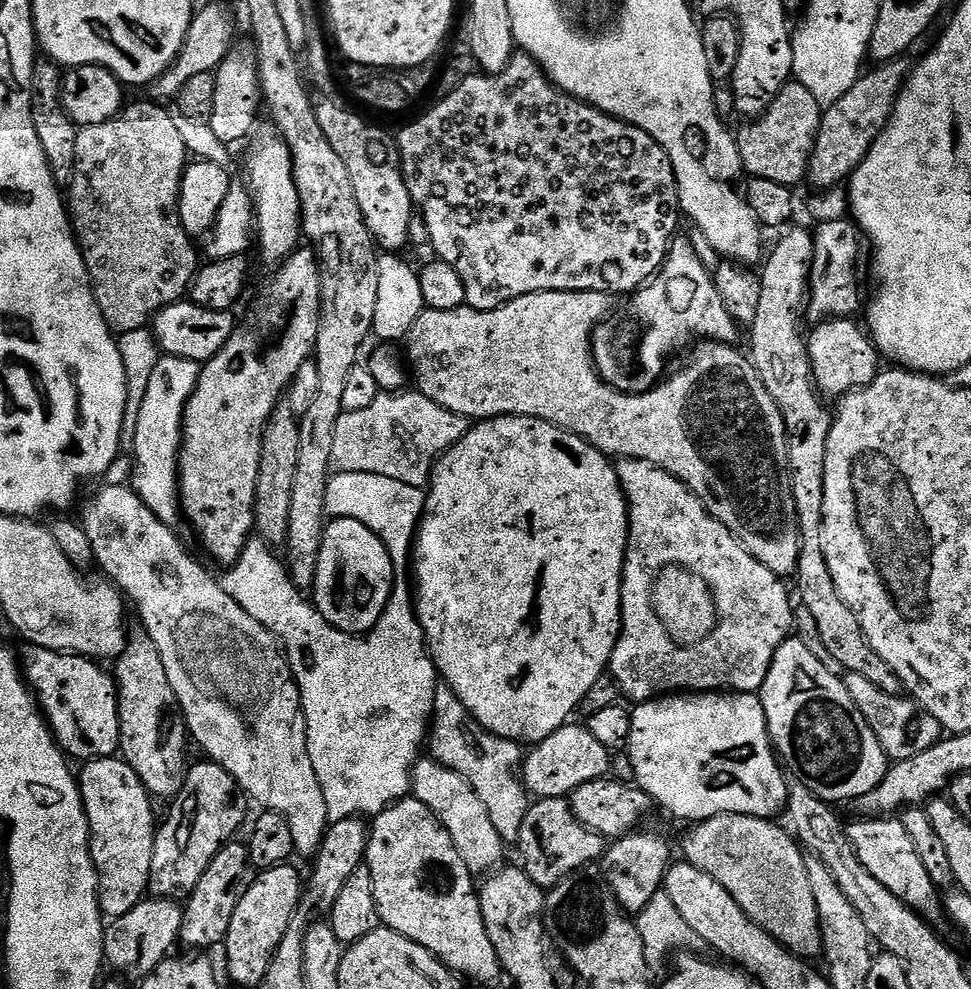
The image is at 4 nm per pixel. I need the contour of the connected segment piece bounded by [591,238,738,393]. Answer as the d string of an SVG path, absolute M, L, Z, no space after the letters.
M673 239L668 250L668 257L664 259L660 271L644 287L637 288L625 300L628 301L621 308L619 305L615 311L605 316L591 334L592 361L596 367L596 373L605 384L609 384L611 388L616 388L620 392L647 392L665 375L664 359L679 344L686 343L688 336L700 336L696 338L717 344L735 345L737 343L737 322L726 312L725 306L722 306L718 291L713 284L713 273L700 261L695 246L688 240Z

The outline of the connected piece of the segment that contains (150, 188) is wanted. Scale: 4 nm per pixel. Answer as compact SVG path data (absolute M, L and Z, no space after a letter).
M160 102L152 104L129 103L110 122L102 122L98 126L86 126L78 131L78 146L74 149L74 170L72 179L66 188L66 207L72 221L72 235L76 238L76 244L80 248L82 258L86 262L88 276L92 279L92 293L100 307L102 318L108 323L108 328L113 334L148 328L160 309L168 304L181 303L189 295L192 279L196 276L196 270L200 267L201 257L196 257L196 248L193 237L180 224L180 182L184 177L184 169L190 160L188 147L178 135L178 129L174 127L174 115L167 112L165 105Z

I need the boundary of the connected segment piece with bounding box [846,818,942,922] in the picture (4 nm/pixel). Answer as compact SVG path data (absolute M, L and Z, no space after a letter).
M856 818L846 831L854 854L890 894L894 894L906 907L912 908L919 916L929 922L936 922L942 916L942 892L936 883L926 874L926 866L914 854L914 841L906 834L906 826L898 818Z

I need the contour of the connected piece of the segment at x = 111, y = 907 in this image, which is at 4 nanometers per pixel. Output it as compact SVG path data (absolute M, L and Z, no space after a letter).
M107 756L101 760L89 760L81 768L84 769L78 772L78 783L88 819L88 850L92 853L92 864L96 867L101 913L108 918L130 914L130 910L134 910L134 906L138 906L149 891L150 862L154 858L158 827L158 816L156 820L156 812L152 809L153 797L149 796L138 774L130 770L123 758Z

